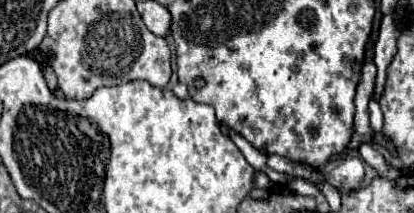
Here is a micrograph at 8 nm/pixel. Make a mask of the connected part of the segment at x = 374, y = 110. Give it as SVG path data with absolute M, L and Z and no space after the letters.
M370 99L370 125L372 125L372 129L378 133L382 129L382 123L384 123L384 119L382 119L380 105L376 99Z

